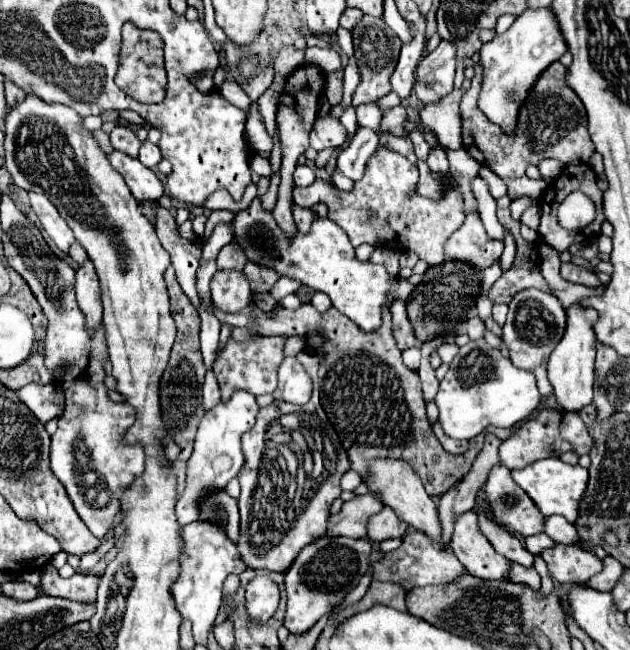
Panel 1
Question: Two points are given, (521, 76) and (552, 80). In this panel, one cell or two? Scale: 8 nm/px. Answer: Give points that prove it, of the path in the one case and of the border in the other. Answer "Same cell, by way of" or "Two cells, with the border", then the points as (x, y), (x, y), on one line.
Two cells, with the border (518, 122), (520, 110), (523, 108), (528, 96), (531, 95), (532, 88), (535, 87), (540, 76), (553, 63), (559, 61)

